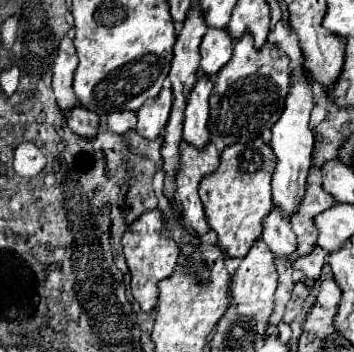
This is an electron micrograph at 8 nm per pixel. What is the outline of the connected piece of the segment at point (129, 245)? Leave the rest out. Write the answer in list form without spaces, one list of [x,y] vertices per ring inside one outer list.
[[[149,210],[141,214],[123,234],[121,244],[123,244],[123,254],[127,260],[127,266],[131,270],[131,290],[135,300],[141,304],[143,312],[151,312],[157,304],[157,282],[173,274],[177,258],[179,258],[179,244],[173,238],[167,238],[161,234],[165,228],[165,218],[161,210]]]

